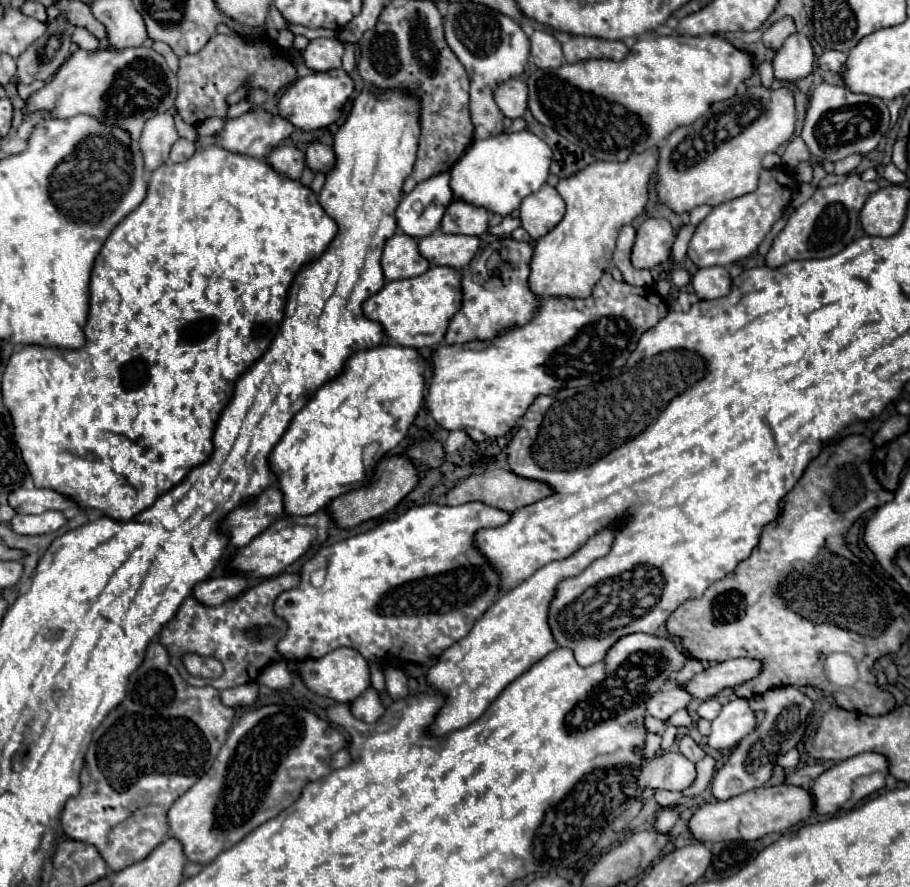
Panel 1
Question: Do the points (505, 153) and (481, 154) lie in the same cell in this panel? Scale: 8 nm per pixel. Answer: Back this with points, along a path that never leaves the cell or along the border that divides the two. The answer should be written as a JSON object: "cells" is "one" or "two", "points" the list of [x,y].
{"cells":"one","points":[[493,154]]}

